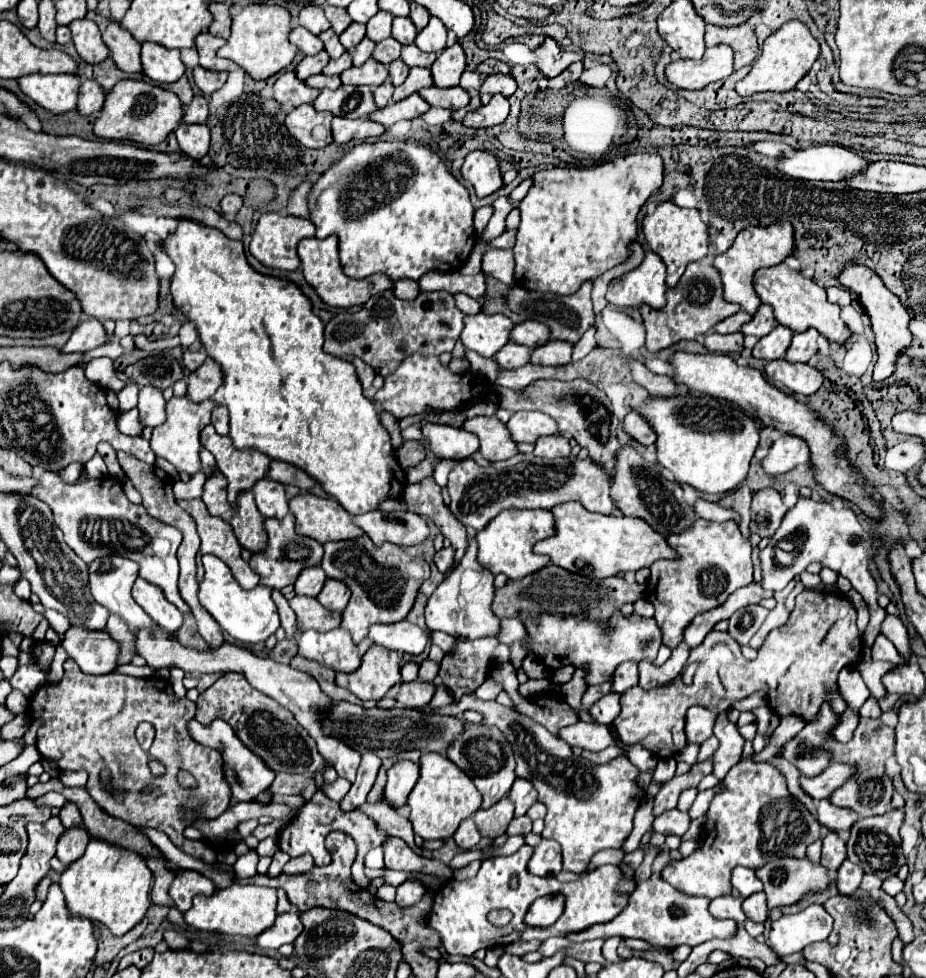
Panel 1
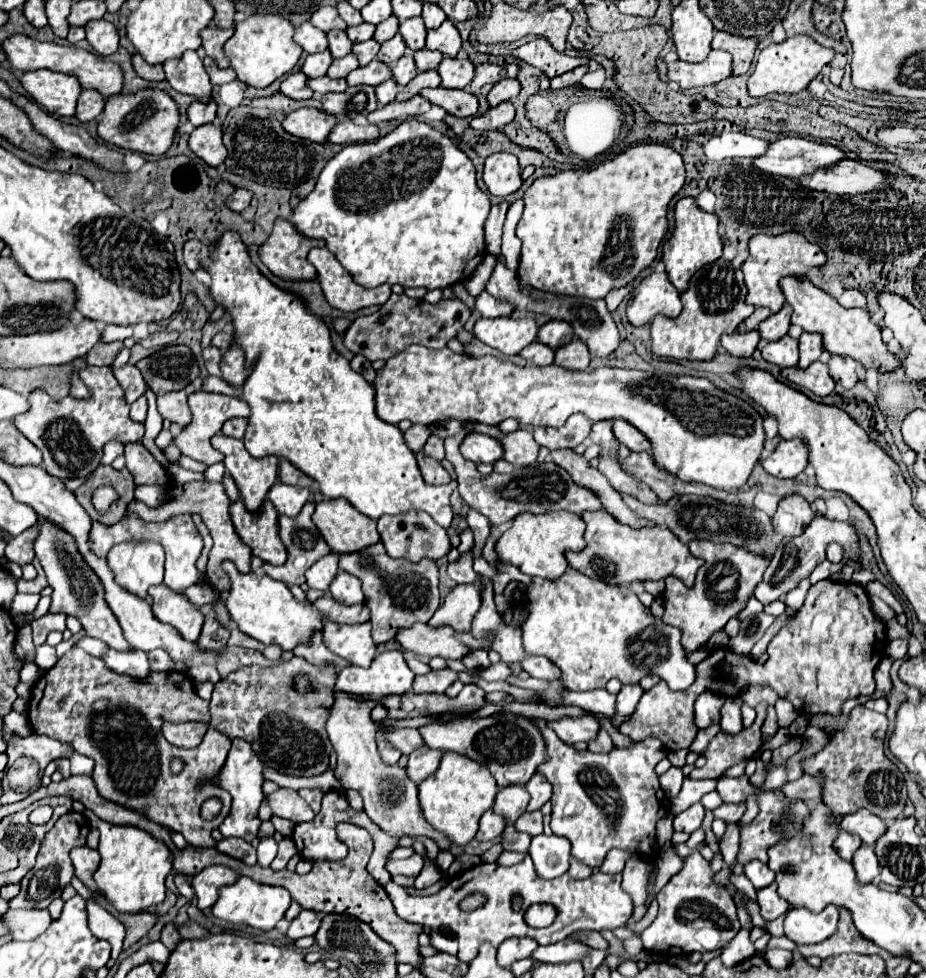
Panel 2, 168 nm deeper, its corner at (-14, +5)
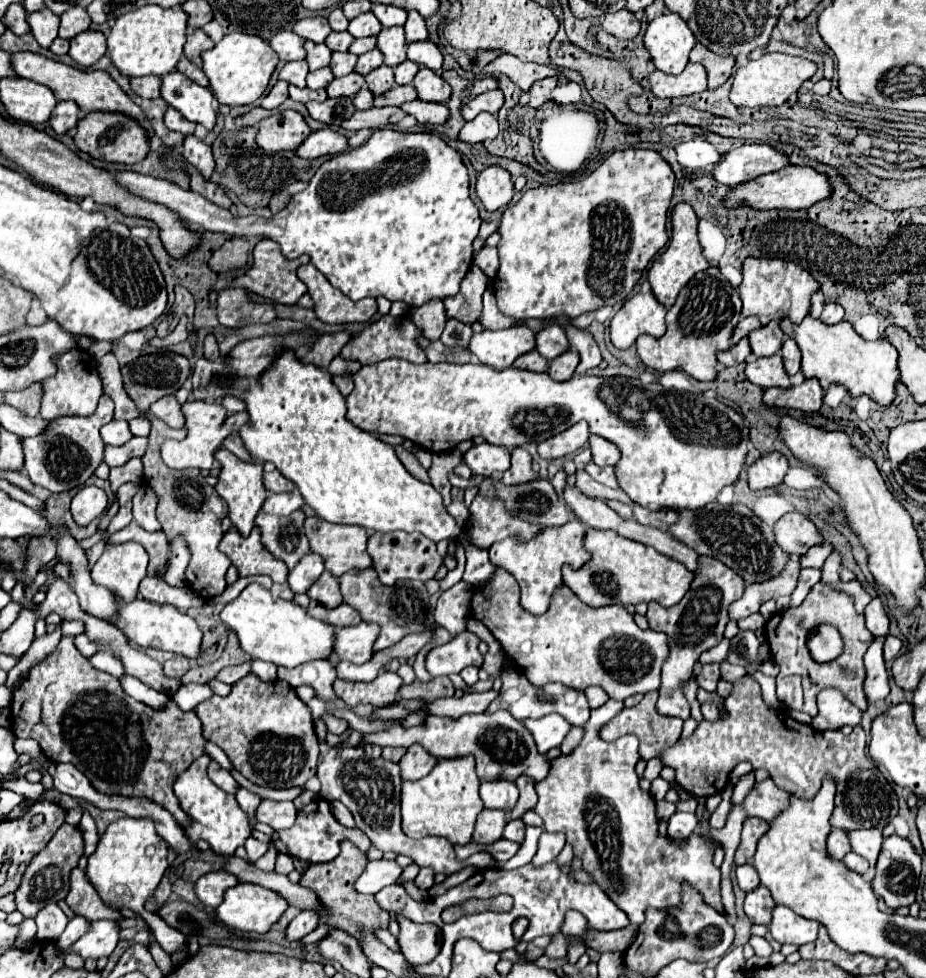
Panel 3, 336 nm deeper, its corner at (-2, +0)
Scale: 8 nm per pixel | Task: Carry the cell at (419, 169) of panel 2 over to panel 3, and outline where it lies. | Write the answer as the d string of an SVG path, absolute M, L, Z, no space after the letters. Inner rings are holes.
M375 130L367 144L341 152L319 166L309 186L295 194L285 210L273 218L247 216L235 218L229 210L223 210L209 202L207 198L181 190L179 186L145 176L139 172L113 172L115 182L129 190L131 194L157 202L175 210L191 230L197 232L225 232L231 236L263 236L281 244L287 258L297 258L309 254L317 270L321 270L327 280L339 288L351 300L361 300L365 296L385 296L391 302L403 300L411 306L421 306L433 298L447 298L459 292L459 284L473 264L473 240L479 232L481 218L477 206L469 198L469 176L467 168L457 150L445 144L437 134L407 134L399 130Z

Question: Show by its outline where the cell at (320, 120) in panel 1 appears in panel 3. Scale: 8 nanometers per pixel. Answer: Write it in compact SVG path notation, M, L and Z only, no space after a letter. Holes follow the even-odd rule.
M285 110L259 122L257 142L267 152L297 150L309 134L311 128L307 126L305 118L295 110Z

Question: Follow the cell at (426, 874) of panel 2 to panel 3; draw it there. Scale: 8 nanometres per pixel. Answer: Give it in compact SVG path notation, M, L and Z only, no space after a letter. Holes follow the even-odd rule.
M421 868L419 874L417 874L417 878L413 880L415 886L417 886L417 888L423 888L423 890L431 888L431 886L433 886L433 874L435 874L435 872L433 872L431 868Z

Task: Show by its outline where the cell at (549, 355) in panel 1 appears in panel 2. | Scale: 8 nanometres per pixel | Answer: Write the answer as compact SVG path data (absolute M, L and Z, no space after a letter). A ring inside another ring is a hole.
M573 339L571 343L559 347L555 351L555 365L563 367L563 369L587 369L589 367L589 361L591 361L591 355L589 355L589 349L583 341L579 339Z

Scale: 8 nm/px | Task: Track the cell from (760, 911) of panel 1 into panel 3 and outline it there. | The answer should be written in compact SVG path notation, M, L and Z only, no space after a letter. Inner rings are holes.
M765 886L755 888L745 898L745 914L753 924L769 924L771 912L775 908L775 900L771 898L771 892Z

